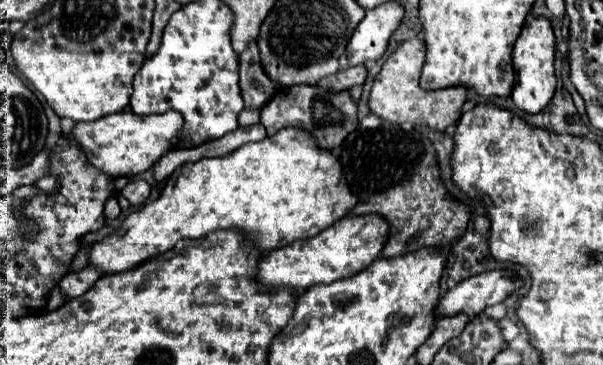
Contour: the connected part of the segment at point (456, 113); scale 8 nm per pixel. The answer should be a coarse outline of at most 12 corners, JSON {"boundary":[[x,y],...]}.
{"boundary":[[405,40],[373,80],[369,110],[445,132],[465,88],[419,88],[423,44]]}

